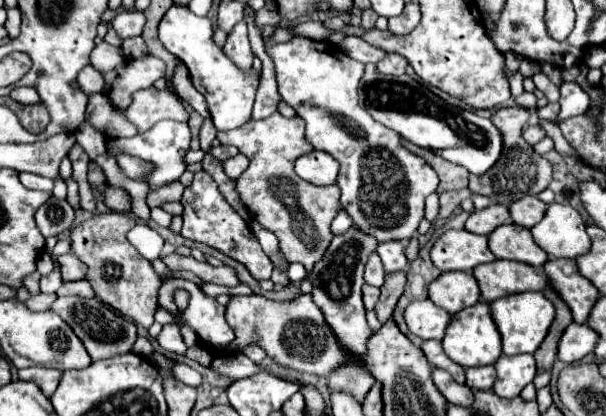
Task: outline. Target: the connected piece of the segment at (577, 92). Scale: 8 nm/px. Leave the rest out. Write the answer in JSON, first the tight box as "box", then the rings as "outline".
{"box":[555,83,589,121],"outline":[[[563,83],[561,85],[559,105],[561,105],[561,113],[559,113],[559,117],[555,121],[585,113],[587,107],[589,107],[589,95],[581,87],[577,87],[575,83]]]}

